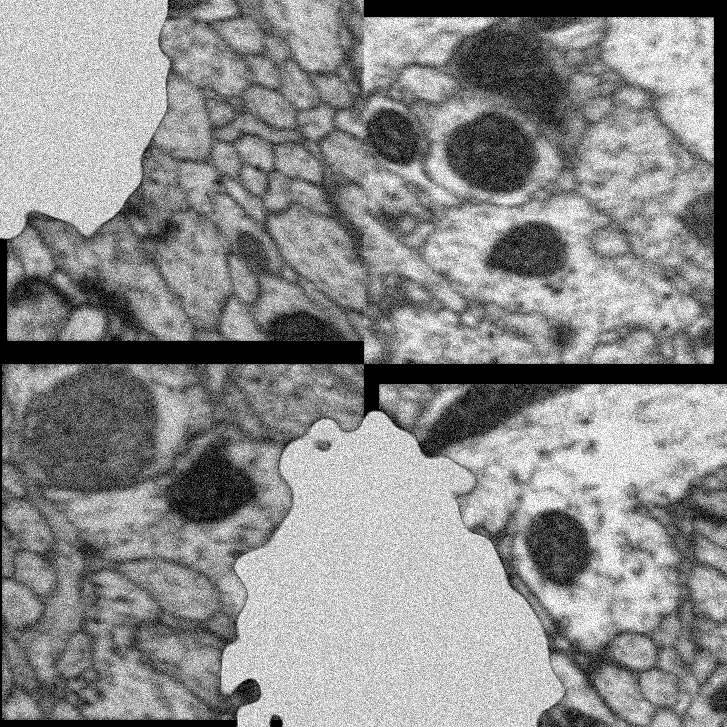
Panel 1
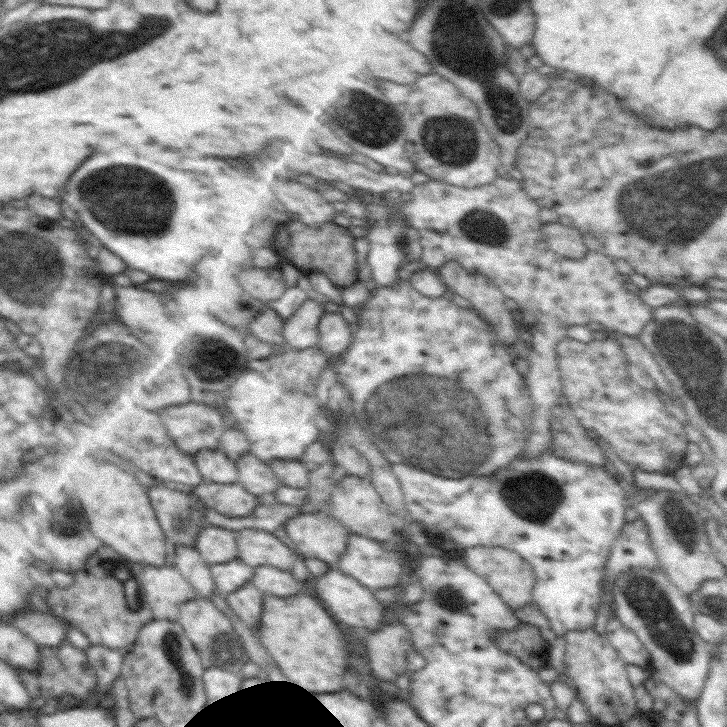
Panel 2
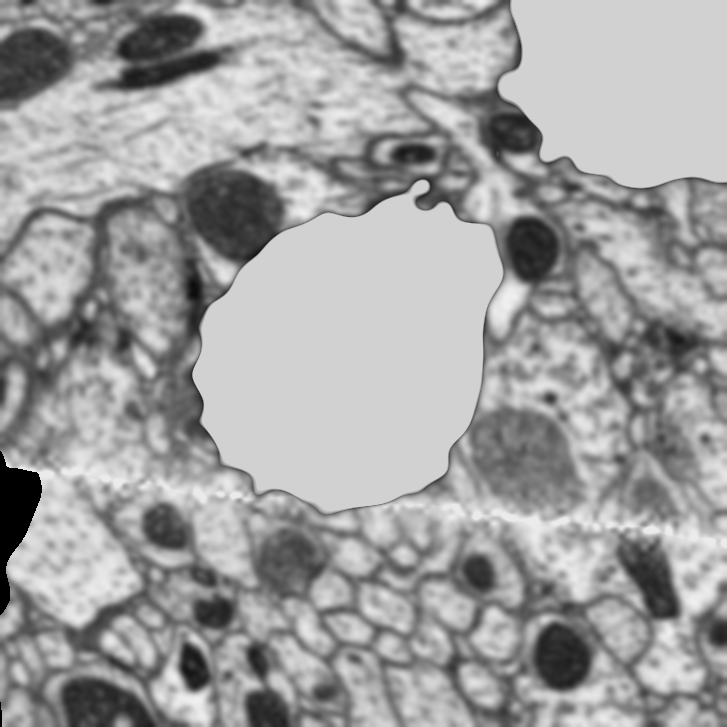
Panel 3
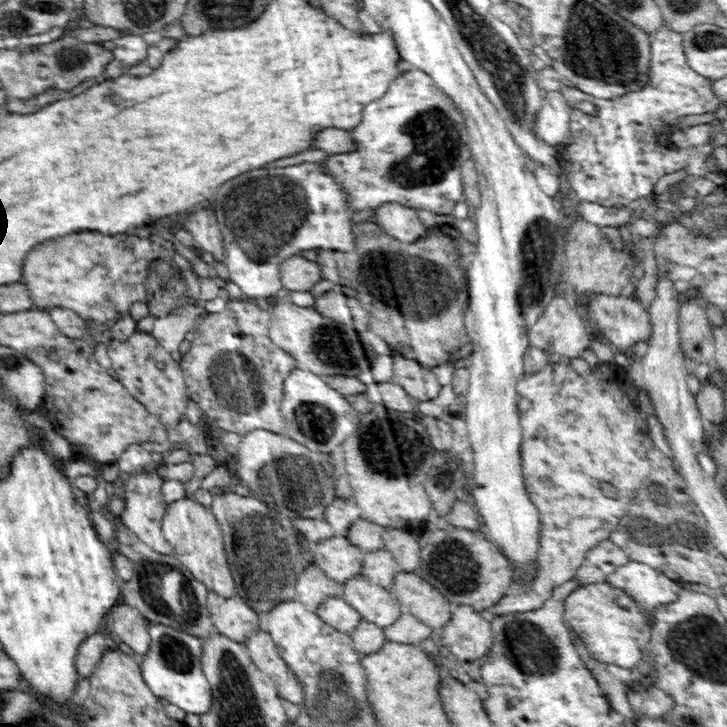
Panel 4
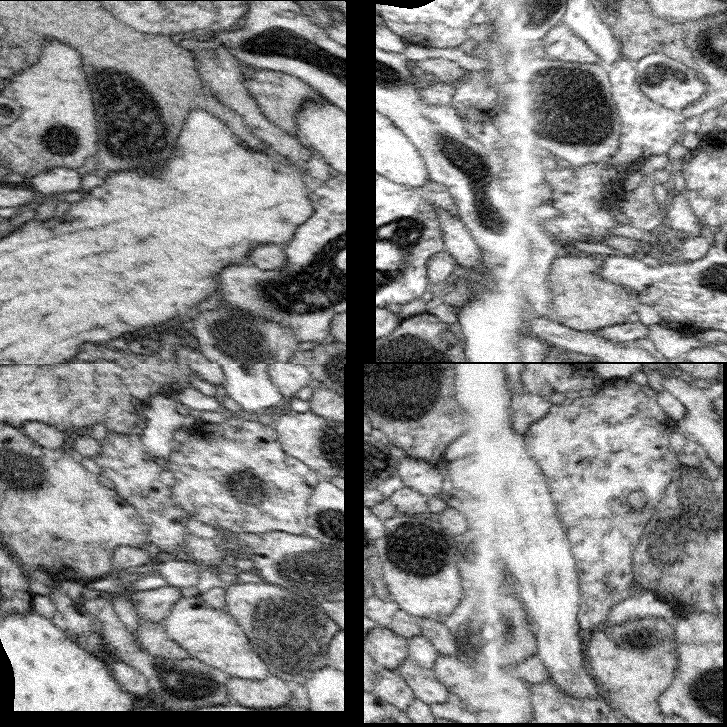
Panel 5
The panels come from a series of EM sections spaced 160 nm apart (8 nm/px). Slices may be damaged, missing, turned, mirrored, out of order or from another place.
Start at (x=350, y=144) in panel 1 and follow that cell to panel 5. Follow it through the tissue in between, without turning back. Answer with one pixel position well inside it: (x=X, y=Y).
(x=458, y=678)

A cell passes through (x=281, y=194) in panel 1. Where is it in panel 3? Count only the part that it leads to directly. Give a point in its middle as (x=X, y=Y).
(x=374, y=726)

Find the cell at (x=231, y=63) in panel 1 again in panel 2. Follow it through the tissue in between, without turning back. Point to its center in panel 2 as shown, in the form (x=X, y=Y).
(x=138, y=435)

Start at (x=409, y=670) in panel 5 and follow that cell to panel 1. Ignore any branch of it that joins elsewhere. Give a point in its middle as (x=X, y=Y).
(x=293, y=160)

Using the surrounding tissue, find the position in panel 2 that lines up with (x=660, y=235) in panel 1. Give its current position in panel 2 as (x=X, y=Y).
(x=595, y=224)

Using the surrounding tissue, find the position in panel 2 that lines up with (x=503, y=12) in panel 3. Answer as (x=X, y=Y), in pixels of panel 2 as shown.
(x=336, y=1)

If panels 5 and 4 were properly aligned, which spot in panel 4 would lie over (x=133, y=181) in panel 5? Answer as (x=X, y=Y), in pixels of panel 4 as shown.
(x=209, y=68)

